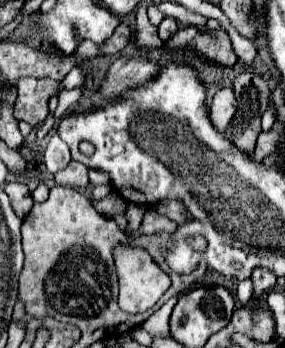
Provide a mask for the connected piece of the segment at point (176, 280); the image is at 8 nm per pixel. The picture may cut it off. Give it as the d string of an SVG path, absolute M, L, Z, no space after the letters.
M199 265L193 273L189 273L189 275L181 275L181 273L175 273L175 271L171 271L171 269L165 269L165 273L171 277L171 287L167 289L167 293L163 295L163 299L159 299L159 303L153 307L153 309L159 309L165 301L169 301L171 297L175 297L175 295L179 295L179 293L183 293L183 291L187 291L197 279L201 279L203 275L205 275L205 271L207 271L207 265Z

